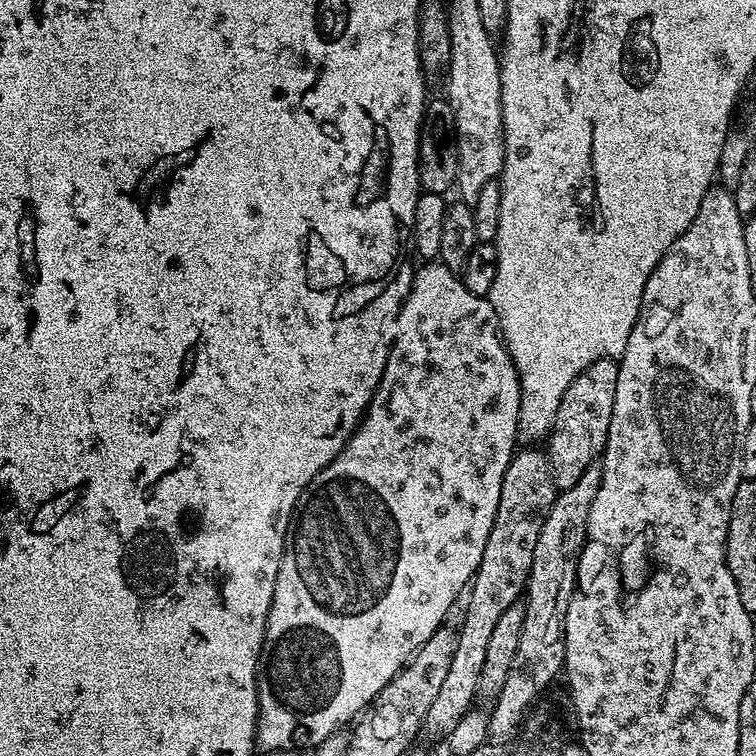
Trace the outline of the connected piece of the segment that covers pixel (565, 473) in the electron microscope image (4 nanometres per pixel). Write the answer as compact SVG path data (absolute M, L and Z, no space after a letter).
M615 359L599 360L586 366L586 370L566 386L566 394L562 394L558 414L552 419L552 430L546 440L548 465L558 490L574 486L574 482L578 482L603 453L610 430L610 414L614 410L614 390L618 390L619 369Z

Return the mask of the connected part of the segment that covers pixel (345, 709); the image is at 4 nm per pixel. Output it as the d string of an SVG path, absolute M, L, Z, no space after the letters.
M424 262L412 273L412 285L402 302L402 310L398 314L398 330L392 343L392 349L386 362L386 370L376 387L376 393L372 395L372 400L368 404L368 410L360 420L360 425L356 428L356 433L346 442L346 446L326 466L311 480L304 488L304 493L300 496L300 501L290 517L288 526L288 536L284 539L284 553L282 554L282 566L278 570L278 578L274 582L274 594L268 607L268 621L264 627L264 645L260 647L260 665L256 668L256 693L258 694L258 722L256 723L256 746L257 749L271 754L274 751L290 751L292 749L309 750L315 749L322 741L331 736L337 735L344 723L355 721L360 713L371 704L372 699L388 685L395 676L404 669L404 665L416 655L426 638L434 634L445 623L448 611L456 604L456 599L461 599L462 593L471 585L472 577L478 570L478 562L482 562L482 550L486 550L486 538L490 538L490 526L494 526L494 514L498 514L498 494L502 494L502 478L506 474L506 466L510 466L514 453L518 448L518 410L520 409L520 375L516 373L514 362L510 358L507 347L500 334L500 323L494 314L494 306L487 296L470 294L466 290L463 279L457 273L452 272L446 265L439 262Z

